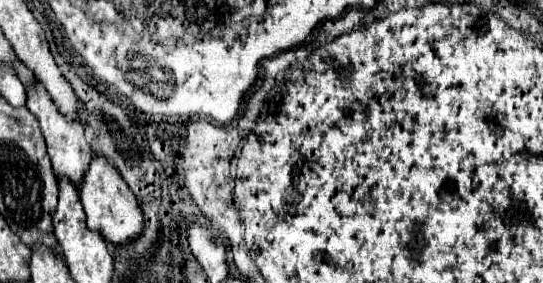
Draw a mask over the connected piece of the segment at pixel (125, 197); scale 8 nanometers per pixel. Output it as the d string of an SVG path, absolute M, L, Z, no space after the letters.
M98 157L90 163L90 169L86 171L86 177L82 181L80 201L82 201L86 217L88 217L88 227L92 231L98 231L104 237L104 241L110 243L112 247L130 245L142 235L144 213L138 205L134 193L130 191L130 187L118 173L118 169L112 163L108 163L106 159Z

